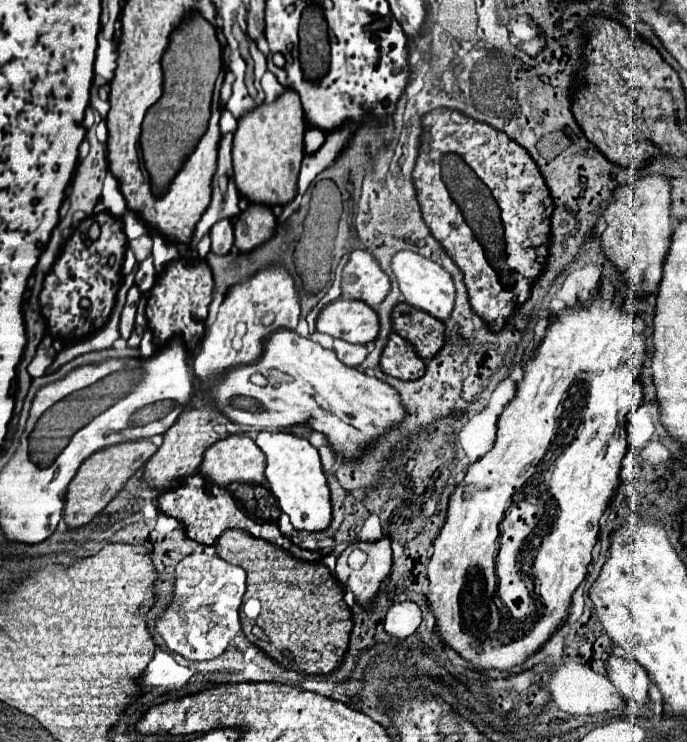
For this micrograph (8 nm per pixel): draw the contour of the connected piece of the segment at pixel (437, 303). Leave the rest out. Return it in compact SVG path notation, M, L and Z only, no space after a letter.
M399 251L393 255L391 267L393 267L393 273L397 277L399 289L411 307L421 309L439 321L449 319L449 315L455 307L455 283L451 279L451 275L439 263L425 259L413 251Z

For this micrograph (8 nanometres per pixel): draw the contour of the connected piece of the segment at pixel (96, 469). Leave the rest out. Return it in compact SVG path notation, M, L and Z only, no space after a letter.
M133 441L133 443L121 443L121 445L107 447L103 451L97 451L95 455L91 455L81 465L81 469L77 471L73 481L69 483L65 511L63 511L63 519L65 519L67 527L79 529L79 527L87 525L95 515L99 515L107 507L107 503L125 487L125 483L147 463L147 459L155 451L157 451L157 447L151 441Z

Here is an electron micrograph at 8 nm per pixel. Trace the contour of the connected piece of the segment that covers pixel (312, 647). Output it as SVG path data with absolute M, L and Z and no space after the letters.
M239 529L225 531L217 539L215 549L221 559L225 559L227 563L239 565L247 571L245 601L253 597L261 603L261 613L257 619L249 619L245 613L241 613L243 633L249 639L249 643L253 643L265 655L275 659L281 667L293 669L297 673L327 675L327 673L341 667L341 659L345 657L345 651L349 647L349 633L353 629L353 621L351 621L351 611L347 609L347 605L343 601L345 591L325 565L299 561L299 559L291 557L287 551L275 547L273 543L257 539L257 537L253 537L245 531L239 531Z

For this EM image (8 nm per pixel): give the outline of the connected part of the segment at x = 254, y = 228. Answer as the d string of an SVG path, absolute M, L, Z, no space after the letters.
M247 205L247 209L235 217L235 247L239 251L253 251L253 247L261 247L269 235L277 229L277 221L269 207L265 205Z

